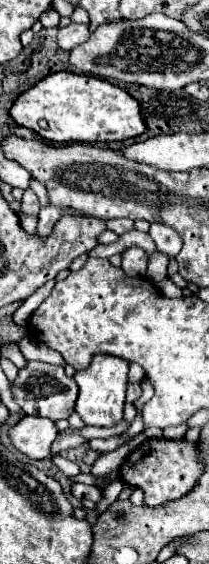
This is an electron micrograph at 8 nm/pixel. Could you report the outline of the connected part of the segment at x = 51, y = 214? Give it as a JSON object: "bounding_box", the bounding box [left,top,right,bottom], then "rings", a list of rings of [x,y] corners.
{"bounding_box":[38,205,84,237],"rings":[[[46,205],[40,209],[40,223],[38,223],[38,235],[46,237],[48,231],[52,229],[52,225],[62,217],[62,215],[82,216],[84,214],[72,209],[72,207],[56,207],[56,205]]]}

